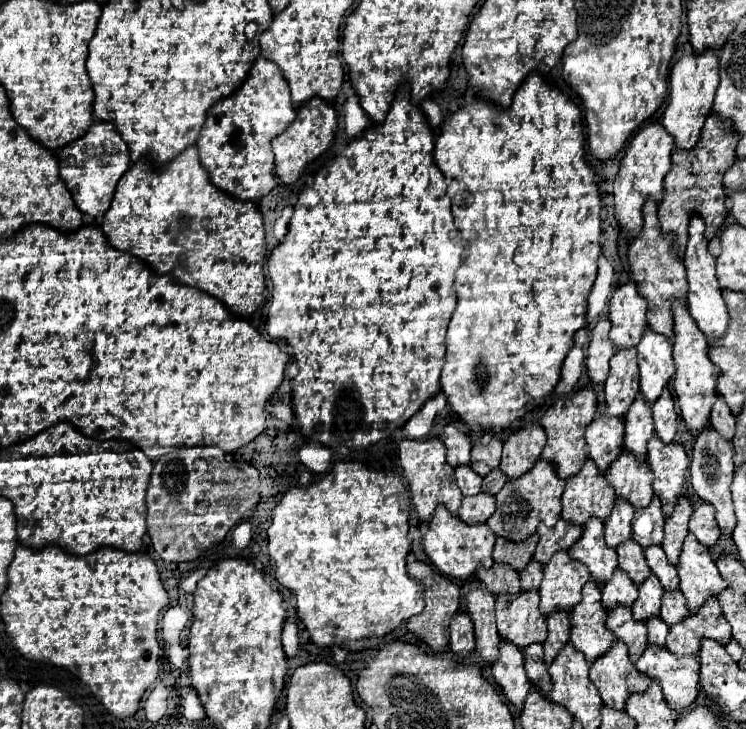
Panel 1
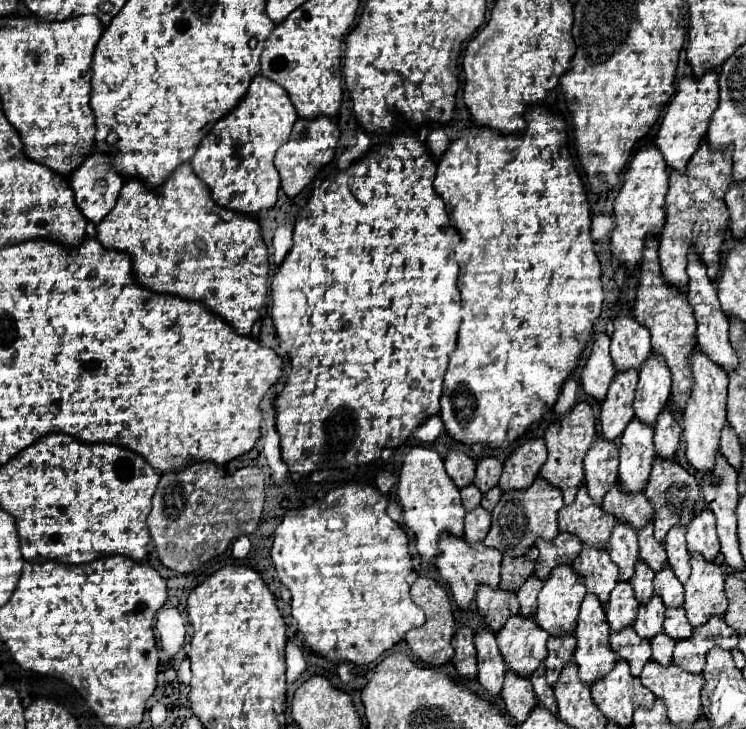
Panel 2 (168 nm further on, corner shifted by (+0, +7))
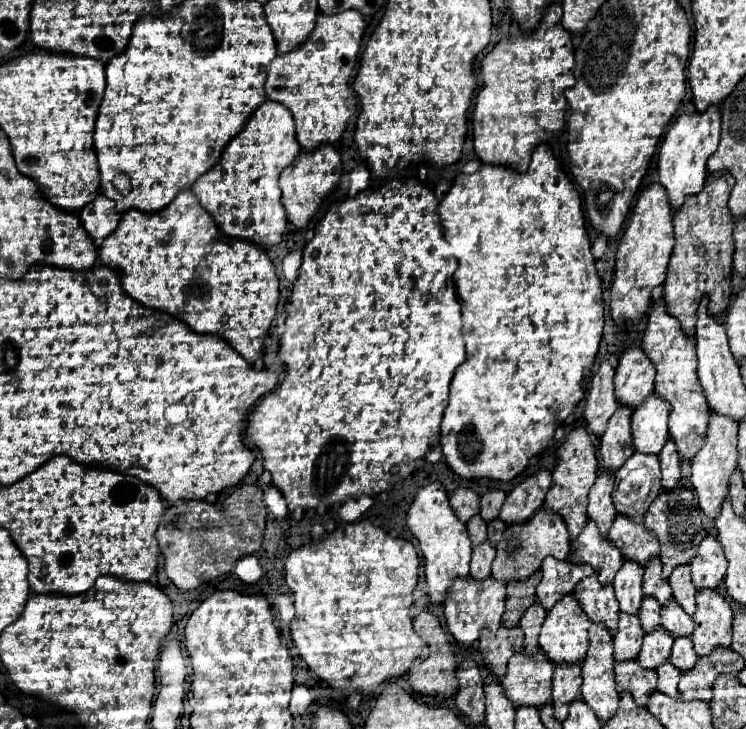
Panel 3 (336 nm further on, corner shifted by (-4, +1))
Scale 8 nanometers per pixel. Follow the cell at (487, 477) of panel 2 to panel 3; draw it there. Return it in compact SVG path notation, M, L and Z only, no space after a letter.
M492 489L492 491L484 493L482 499L480 499L480 517L482 517L486 523L498 519L504 499L506 499L506 493L500 491L500 489Z

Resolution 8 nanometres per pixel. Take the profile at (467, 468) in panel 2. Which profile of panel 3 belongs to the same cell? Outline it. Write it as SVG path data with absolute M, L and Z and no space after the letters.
M458 489L450 497L450 507L458 513L460 521L468 521L470 517L478 515L478 495L472 489Z

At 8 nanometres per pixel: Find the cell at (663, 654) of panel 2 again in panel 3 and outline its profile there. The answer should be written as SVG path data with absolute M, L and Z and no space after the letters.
M664 663L658 667L658 691L666 693L668 697L676 697L678 695L678 679L680 679L680 671L670 665Z

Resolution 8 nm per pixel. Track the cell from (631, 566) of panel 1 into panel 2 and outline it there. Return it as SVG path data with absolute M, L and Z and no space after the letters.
M638 559L636 563L636 571L634 571L634 577L630 579L630 585L634 587L634 593L638 597L640 603L646 603L654 589L652 589L652 579L654 579L654 571L650 571L650 567L646 567L646 563L642 563L642 559Z

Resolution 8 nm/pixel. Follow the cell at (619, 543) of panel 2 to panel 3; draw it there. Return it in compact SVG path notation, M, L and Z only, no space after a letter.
M624 561L622 569L616 573L612 587L622 613L638 615L638 609L642 605L642 575L644 569L634 561Z

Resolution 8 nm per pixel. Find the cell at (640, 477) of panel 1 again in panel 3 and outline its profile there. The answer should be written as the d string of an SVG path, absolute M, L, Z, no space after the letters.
M624 515L614 519L608 541L622 551L624 559L638 563L640 567L646 567L646 561L650 561L650 557L658 557L660 553L658 539L644 525L638 525Z

